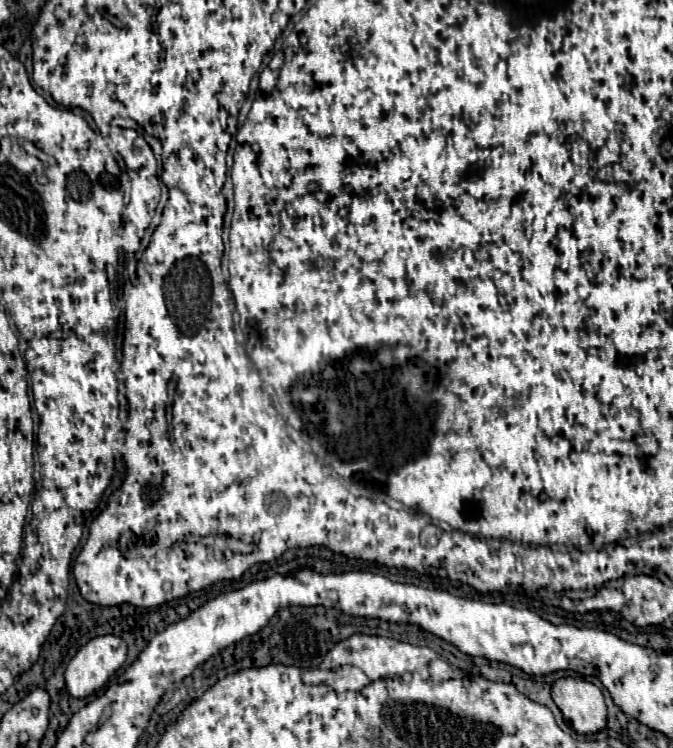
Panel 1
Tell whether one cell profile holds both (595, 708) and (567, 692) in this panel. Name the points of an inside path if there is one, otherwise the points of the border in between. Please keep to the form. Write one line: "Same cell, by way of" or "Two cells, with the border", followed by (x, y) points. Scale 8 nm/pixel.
Same cell, by way of (578, 703)

